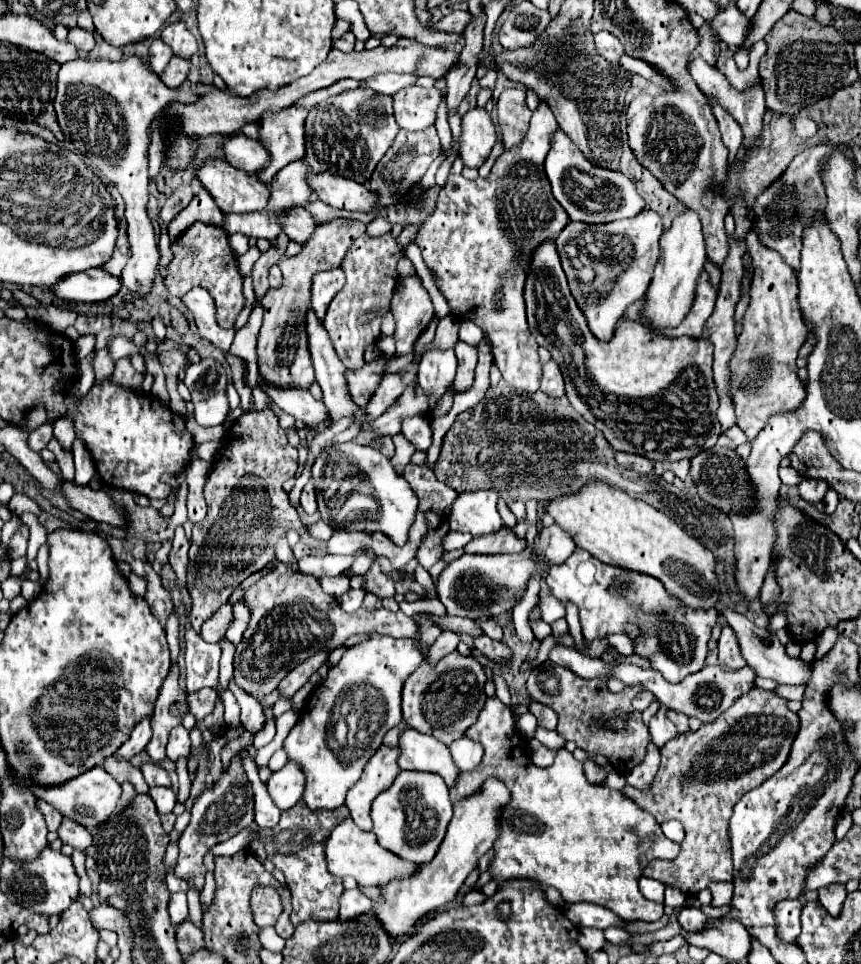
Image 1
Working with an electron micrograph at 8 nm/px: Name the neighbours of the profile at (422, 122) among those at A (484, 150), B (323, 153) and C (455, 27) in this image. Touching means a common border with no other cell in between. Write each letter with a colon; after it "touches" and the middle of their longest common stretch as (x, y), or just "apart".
A: apart
B: touches (393, 114)
C: apart

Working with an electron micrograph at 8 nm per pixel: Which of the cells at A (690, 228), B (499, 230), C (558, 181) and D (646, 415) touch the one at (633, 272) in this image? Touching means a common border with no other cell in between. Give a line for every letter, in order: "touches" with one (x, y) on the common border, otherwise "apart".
A: touches (656, 263)
B: touches (562, 229)
C: touches (609, 222)
D: touches (577, 304)

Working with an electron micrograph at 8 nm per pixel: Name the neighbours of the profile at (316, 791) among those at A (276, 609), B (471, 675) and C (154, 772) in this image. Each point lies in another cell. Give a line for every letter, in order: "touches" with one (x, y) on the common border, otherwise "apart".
A: touches (396, 637)
B: touches (406, 681)
C: apart

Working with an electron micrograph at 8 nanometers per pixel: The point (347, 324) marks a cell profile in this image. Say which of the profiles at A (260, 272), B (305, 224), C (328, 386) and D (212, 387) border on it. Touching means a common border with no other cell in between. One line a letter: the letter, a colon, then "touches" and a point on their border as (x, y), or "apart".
A: apart
B: apart
C: touches (333, 346)
D: apart

